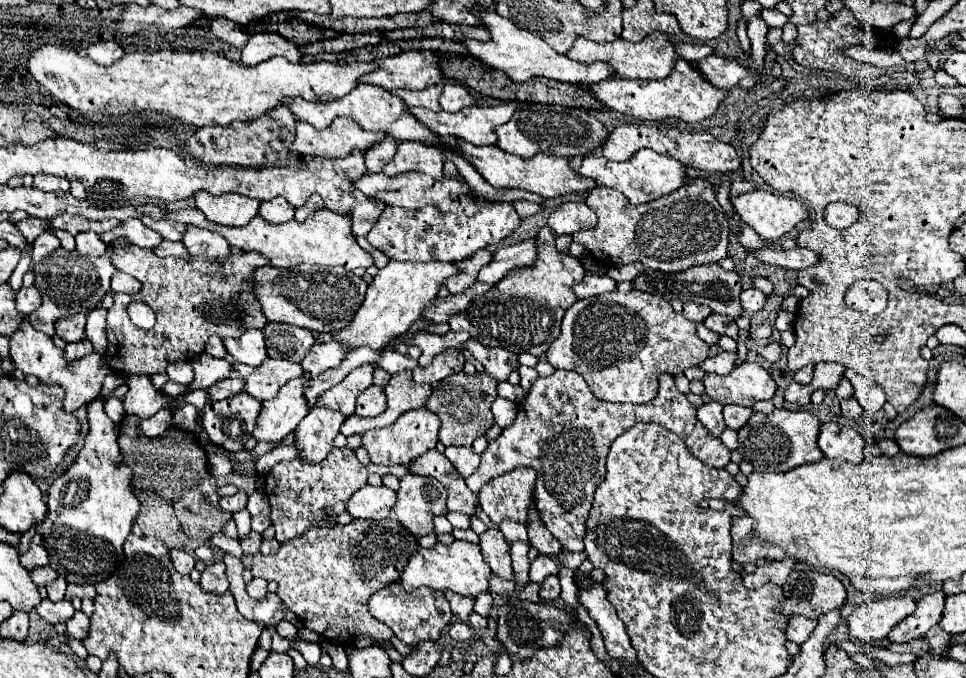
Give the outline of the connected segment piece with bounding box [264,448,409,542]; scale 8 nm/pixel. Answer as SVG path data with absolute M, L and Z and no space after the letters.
M332 448L330 454L320 464L306 464L298 458L290 462L276 464L264 478L264 492L270 502L270 518L276 528L276 540L286 542L290 538L302 536L308 528L334 526L336 516L344 512L344 502L366 484L368 474L377 473L381 477L392 474L398 479L409 473L403 465L384 466L370 464L362 466L356 454L348 448Z

